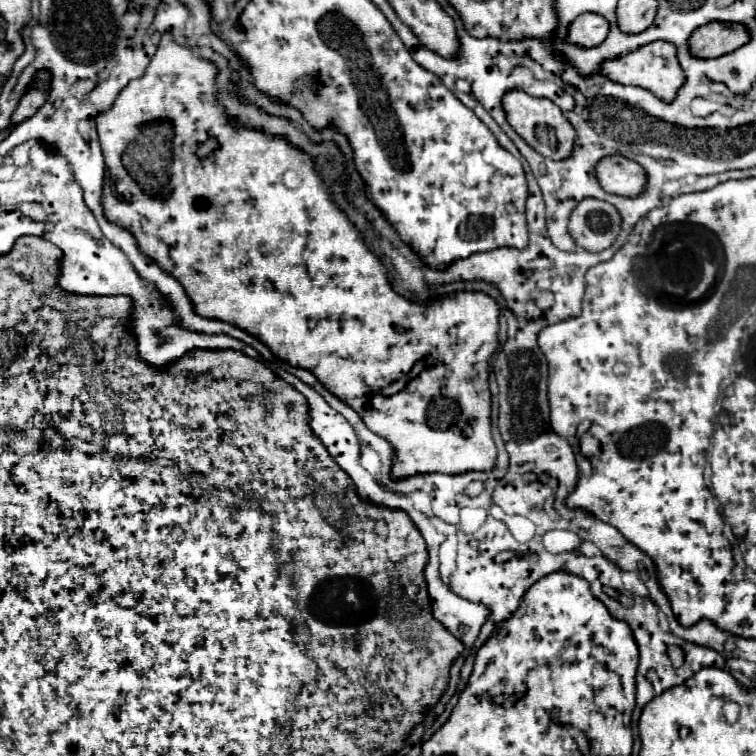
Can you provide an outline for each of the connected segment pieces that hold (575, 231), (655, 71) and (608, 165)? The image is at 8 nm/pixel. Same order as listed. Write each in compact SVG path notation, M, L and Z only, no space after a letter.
M584 199L572 211L568 229L578 247L604 251L616 241L620 225L622 217L614 205L600 199Z
M652 41L652 43L638 47L636 51L630 51L622 57L604 59L600 63L600 73L614 83L642 87L666 103L676 99L678 89L686 83L686 75L684 75L682 67L678 63L678 57L676 57L676 45L668 43L668 41Z
M622 155L604 157L596 167L596 175L604 191L624 197L640 195L648 181L644 167Z

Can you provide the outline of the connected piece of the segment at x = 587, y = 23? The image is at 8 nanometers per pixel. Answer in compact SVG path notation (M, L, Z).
M584 13L574 19L570 25L568 41L576 43L580 47L594 47L600 45L610 31L610 23L596 13Z

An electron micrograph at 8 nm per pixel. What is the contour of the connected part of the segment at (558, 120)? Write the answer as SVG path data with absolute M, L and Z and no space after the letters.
M508 91L502 97L502 105L510 125L534 151L554 161L568 159L568 155L572 155L576 143L576 129L572 127L572 123L568 123L564 113L552 101L530 97L524 91Z

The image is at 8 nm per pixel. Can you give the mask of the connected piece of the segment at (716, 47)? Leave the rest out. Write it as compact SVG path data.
M708 23L698 27L690 37L692 55L700 59L714 59L748 43L750 35L742 23Z

